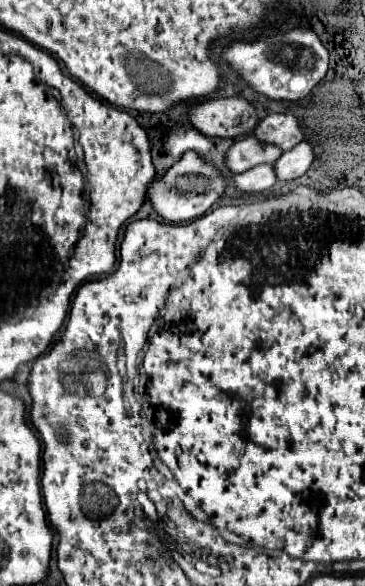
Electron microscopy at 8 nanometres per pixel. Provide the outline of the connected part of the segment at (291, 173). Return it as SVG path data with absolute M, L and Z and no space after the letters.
M303 140L299 146L283 152L279 160L273 164L273 168L277 180L285 182L303 176L311 164L313 164L313 148Z

